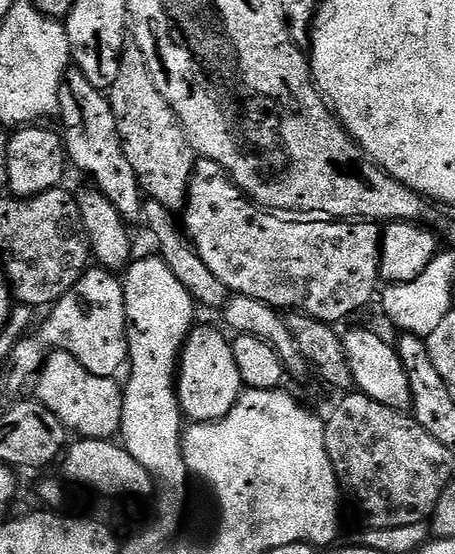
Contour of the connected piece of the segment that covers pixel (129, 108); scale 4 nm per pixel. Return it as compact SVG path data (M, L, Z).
M127 50L122 53L120 74L108 89L108 99L116 118L124 158L128 158L132 170L136 170L143 193L149 199L160 202L160 206L169 212L181 213L190 191L196 153L172 106L168 106L168 102L164 102L164 94L156 90L156 82L152 82L152 74L142 52Z

